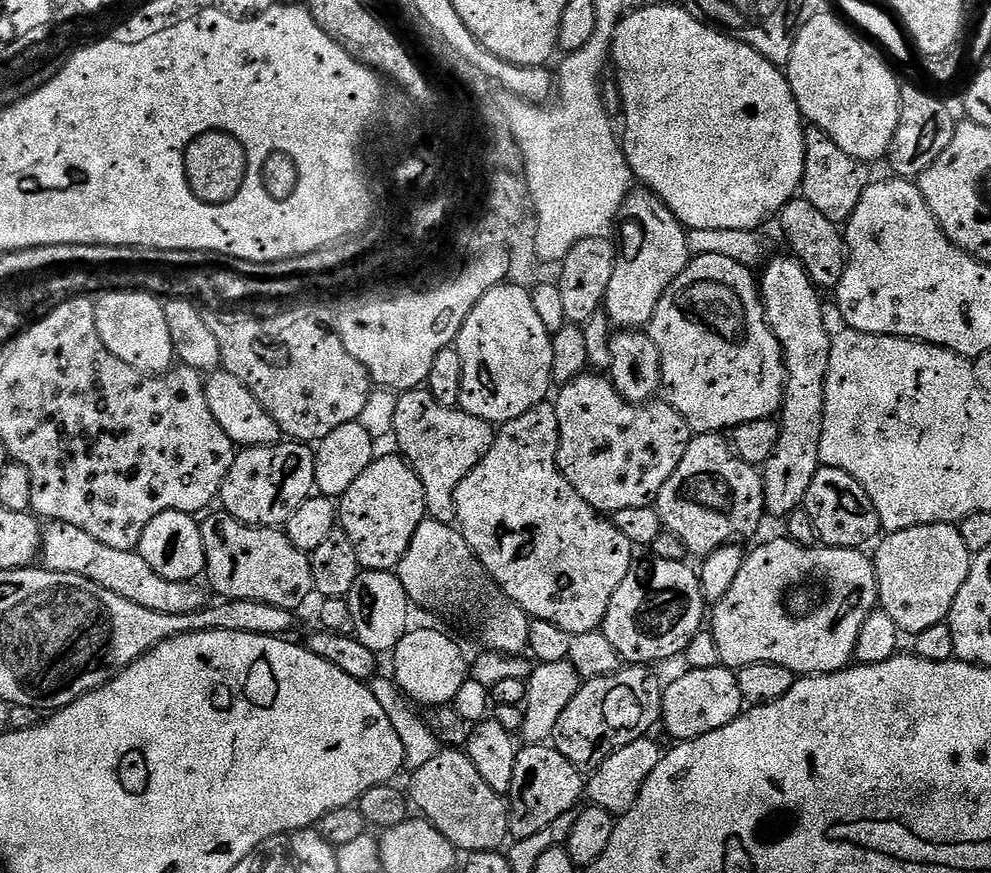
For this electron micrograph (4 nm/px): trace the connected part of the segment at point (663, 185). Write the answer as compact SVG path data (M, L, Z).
M648 2L645 3L643 8L633 8L627 16L622 17L618 22L616 33L612 35L610 60L613 65L616 63L616 84L620 87L620 104L624 107L624 136L622 132L622 147L624 150L624 156L628 159L628 165L630 166L632 175L641 185L643 185L643 187L647 188L649 192L653 192L654 195L656 195L656 197L659 198L659 200L661 200L675 216L677 216L685 229L756 230L761 227L759 224L762 223L767 216L775 217L777 213L779 213L780 209L801 191L804 182L804 145L806 143L806 131L804 132L804 128L806 129L806 124L800 115L800 107L794 98L792 87L790 86L787 75L785 75L777 65L771 64L762 54L758 54L758 50L754 50L750 46L746 46L741 42L741 40L735 40L733 36L727 35L723 31L717 30L715 27L709 26L703 19L697 18L693 15L689 9L680 7L679 3L652 4L652 2Z

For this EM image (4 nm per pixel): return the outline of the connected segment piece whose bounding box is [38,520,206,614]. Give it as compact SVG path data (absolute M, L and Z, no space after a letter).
M54 520L43 529L38 556L43 567L52 572L90 578L90 582L106 586L110 594L118 594L138 606L146 606L146 610L158 610L158 614L190 614L206 604L199 583L162 578L162 574L154 571L139 551L114 550L114 546L106 546L106 542L98 542L98 538L90 538L86 530L78 530L78 526L70 526L66 522Z

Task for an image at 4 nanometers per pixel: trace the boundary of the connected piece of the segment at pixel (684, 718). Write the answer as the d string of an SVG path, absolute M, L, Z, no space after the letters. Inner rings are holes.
M721 666L710 670L684 670L669 688L667 685L663 689L662 728L673 736L673 741L693 740L702 734L722 730L722 726L737 720L745 708L742 690L733 669Z

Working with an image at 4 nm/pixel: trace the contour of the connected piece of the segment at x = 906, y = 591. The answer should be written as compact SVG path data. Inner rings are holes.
M955 524L910 526L910 530L887 533L875 545L875 548L874 563L876 565L878 604L882 611L890 614L890 618L894 618L896 627L900 629L901 633L915 634L927 630L929 626L945 623L954 606L954 598L958 598L958 590L962 590L962 582L966 582L972 565L973 553L966 550L966 542L962 542L959 527Z

